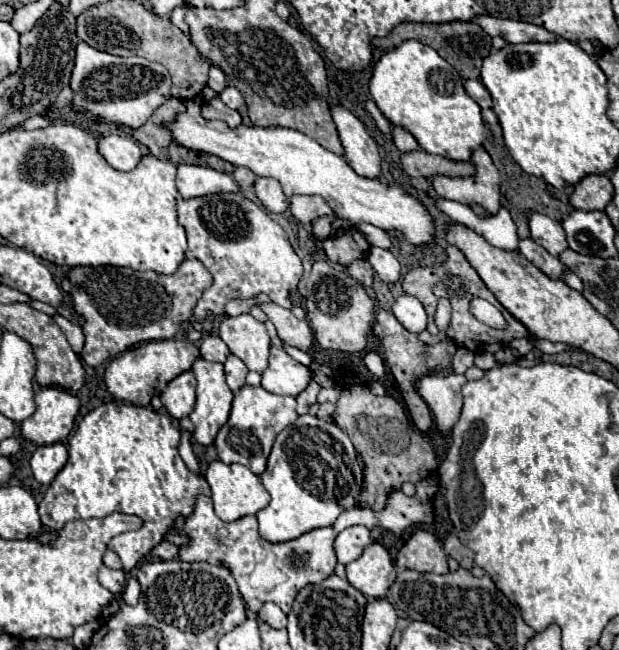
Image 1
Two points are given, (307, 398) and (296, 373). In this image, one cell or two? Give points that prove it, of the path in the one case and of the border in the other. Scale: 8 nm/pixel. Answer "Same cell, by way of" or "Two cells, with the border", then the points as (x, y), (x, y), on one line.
Two cells, with the border (295, 397), (298, 394), (300, 394), (300, 392), (303, 392), (313, 379)

